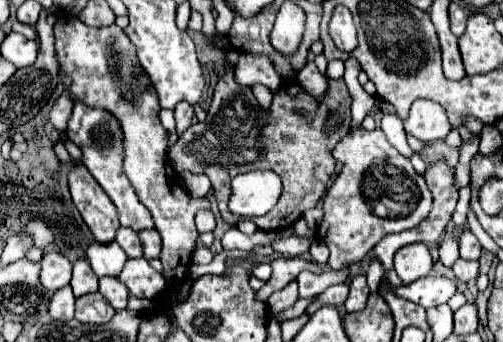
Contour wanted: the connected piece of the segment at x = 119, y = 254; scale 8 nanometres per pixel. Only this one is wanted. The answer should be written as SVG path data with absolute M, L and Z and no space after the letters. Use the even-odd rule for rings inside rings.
M111 241L107 245L99 245L99 243L91 243L87 249L87 259L95 271L97 277L119 277L127 255L125 251L119 247L117 241Z

